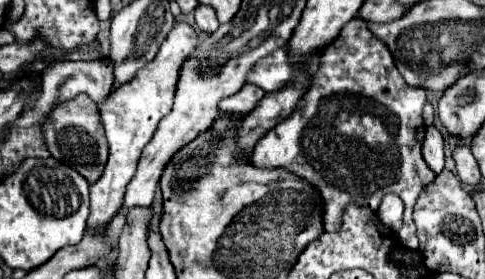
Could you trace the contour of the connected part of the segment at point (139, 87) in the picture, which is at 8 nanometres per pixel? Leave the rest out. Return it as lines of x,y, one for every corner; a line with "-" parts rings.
175,22
167,40
161,44
157,56
149,64
145,64
133,76
133,80
117,86
117,90
113,90
109,98
101,104
101,120
109,140
109,160
99,182
91,186
91,214
87,220
89,230
99,232
99,228
105,228
109,220
115,218
115,212
119,212
123,204
123,192
131,182
131,178
135,176
141,150
153,138
159,120
171,112
181,64
195,48
197,48
195,30
185,22

